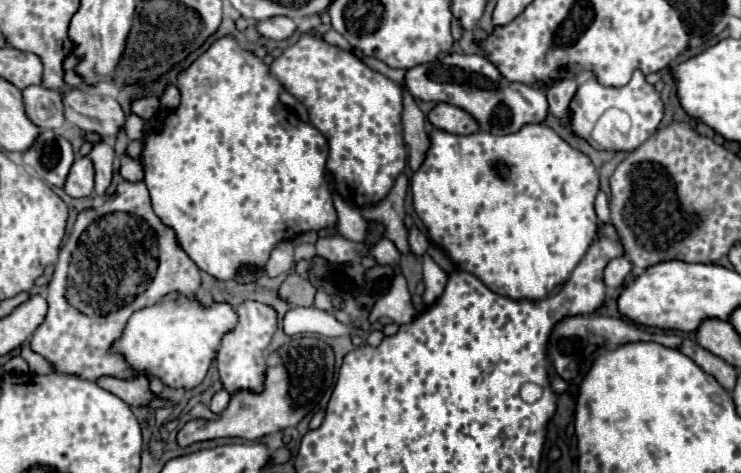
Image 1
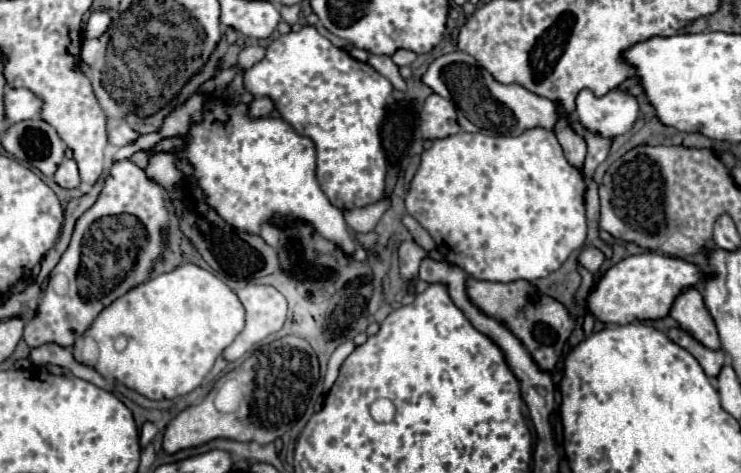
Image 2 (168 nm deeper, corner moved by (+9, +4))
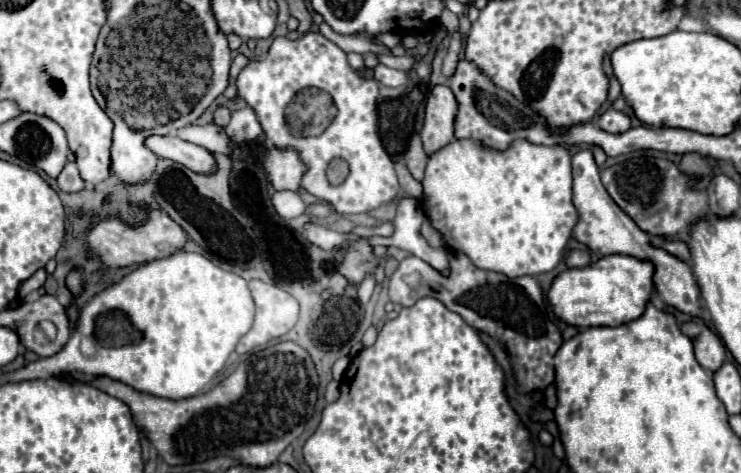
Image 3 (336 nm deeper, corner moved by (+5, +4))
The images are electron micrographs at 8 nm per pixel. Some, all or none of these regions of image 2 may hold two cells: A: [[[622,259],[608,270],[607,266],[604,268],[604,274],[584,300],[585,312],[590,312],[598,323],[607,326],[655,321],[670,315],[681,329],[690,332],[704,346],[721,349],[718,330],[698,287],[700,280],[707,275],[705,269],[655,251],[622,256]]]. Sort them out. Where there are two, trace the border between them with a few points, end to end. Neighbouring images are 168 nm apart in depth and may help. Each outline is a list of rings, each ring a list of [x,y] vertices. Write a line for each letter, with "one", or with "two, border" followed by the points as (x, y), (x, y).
A: two, border (697, 286), (685, 287), (673, 300), (669, 308), (669, 314)

